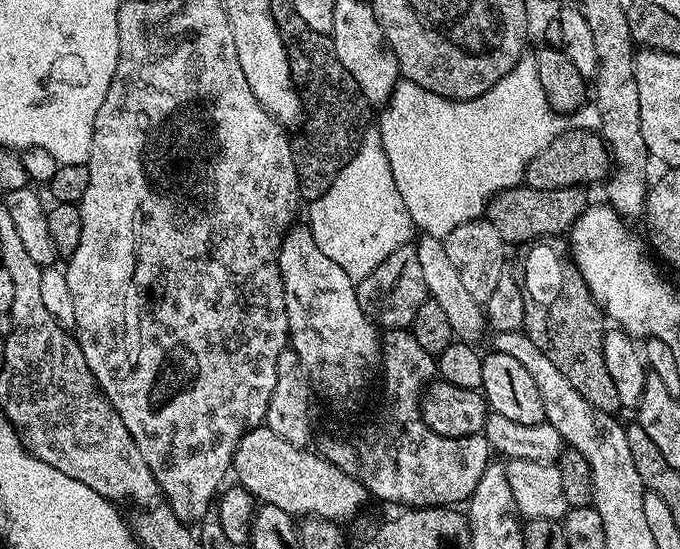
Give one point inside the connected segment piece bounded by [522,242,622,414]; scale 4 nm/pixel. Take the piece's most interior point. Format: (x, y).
(560, 316)

